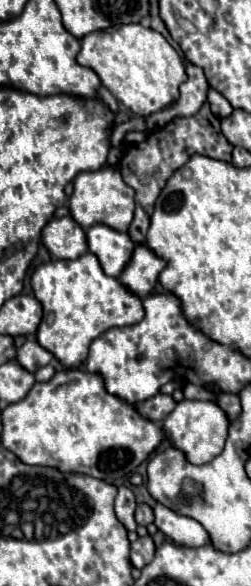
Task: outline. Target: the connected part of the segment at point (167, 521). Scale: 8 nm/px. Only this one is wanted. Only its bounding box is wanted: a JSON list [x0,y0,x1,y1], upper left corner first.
[153,502,207,548]

